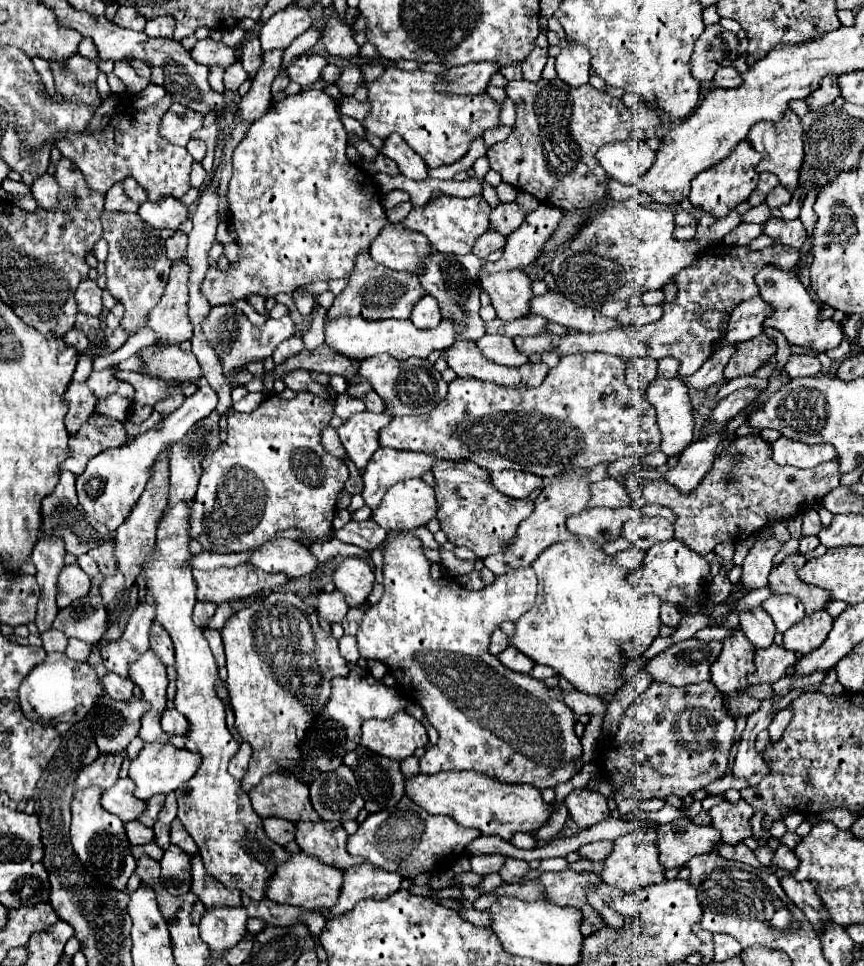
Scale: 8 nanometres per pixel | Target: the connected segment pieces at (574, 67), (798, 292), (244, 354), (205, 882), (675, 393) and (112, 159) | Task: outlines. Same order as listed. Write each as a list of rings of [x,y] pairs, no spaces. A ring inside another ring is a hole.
[[[566,46],[556,56],[556,72],[562,82],[576,88],[588,82],[590,52],[586,46]]]
[[[766,264],[756,274],[756,286],[760,288],[762,300],[766,300],[766,304],[772,306],[772,310],[774,310],[766,318],[764,326],[772,326],[772,328],[780,330],[790,344],[814,348],[816,352],[826,352],[840,344],[840,340],[842,340],[840,324],[836,324],[832,318],[828,318],[828,320],[820,318],[820,306],[806,294],[804,284],[798,280],[798,274],[794,270],[782,270],[774,264]]]
[[[214,306],[210,310],[210,314],[206,316],[206,320],[202,324],[202,330],[204,330],[208,342],[212,344],[212,348],[216,350],[224,374],[232,374],[232,372],[244,368],[252,360],[264,360],[266,356],[272,356],[274,348],[282,340],[294,336],[296,324],[294,324],[294,320],[292,320],[292,316],[288,312],[286,316],[278,318],[278,320],[268,318],[268,322],[262,328],[256,328],[256,326],[252,326],[248,322],[246,314],[242,314],[240,310],[234,310],[230,306]]]
[[[192,854],[190,858],[190,874],[192,874],[192,884],[190,890],[204,902],[204,906],[238,906],[240,904],[240,890],[228,890],[218,882],[214,876],[206,874],[200,854]]]
[[[656,378],[648,386],[648,400],[658,412],[662,452],[666,456],[680,456],[680,452],[692,442],[694,430],[688,388],[678,378]]]
[[[166,94],[156,104],[140,110],[132,104],[132,100],[122,98],[108,124],[100,130],[82,132],[74,140],[60,140],[56,148],[68,160],[72,160],[78,170],[84,174],[90,190],[104,194],[112,184],[132,176],[138,180],[142,188],[148,190],[150,200],[158,200],[162,196],[180,198],[190,188],[190,166],[194,158],[188,154],[186,148],[170,144],[160,134],[160,122],[166,110],[172,106],[174,98]]]

